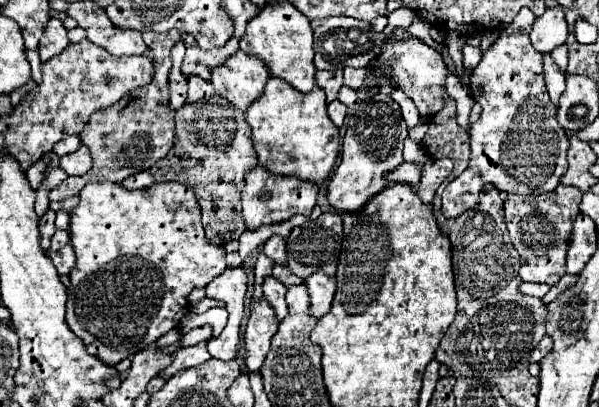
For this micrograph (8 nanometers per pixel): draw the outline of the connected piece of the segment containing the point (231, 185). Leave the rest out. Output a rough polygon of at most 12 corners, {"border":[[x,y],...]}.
{"border":[[216,94],[176,112],[156,182],[192,186],[206,238],[244,230],[258,158],[244,112]]}

